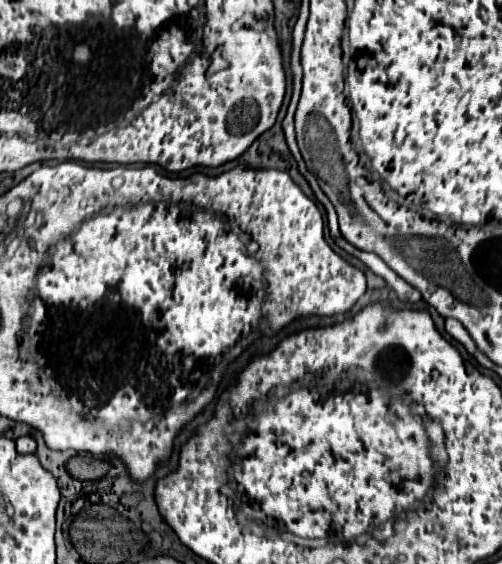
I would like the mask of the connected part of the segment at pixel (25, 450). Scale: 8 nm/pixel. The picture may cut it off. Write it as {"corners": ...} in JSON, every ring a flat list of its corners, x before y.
{"corners":[[20,436,20,440,16,440,16,448,22,454,34,454,36,452,36,440,32,436]]}

